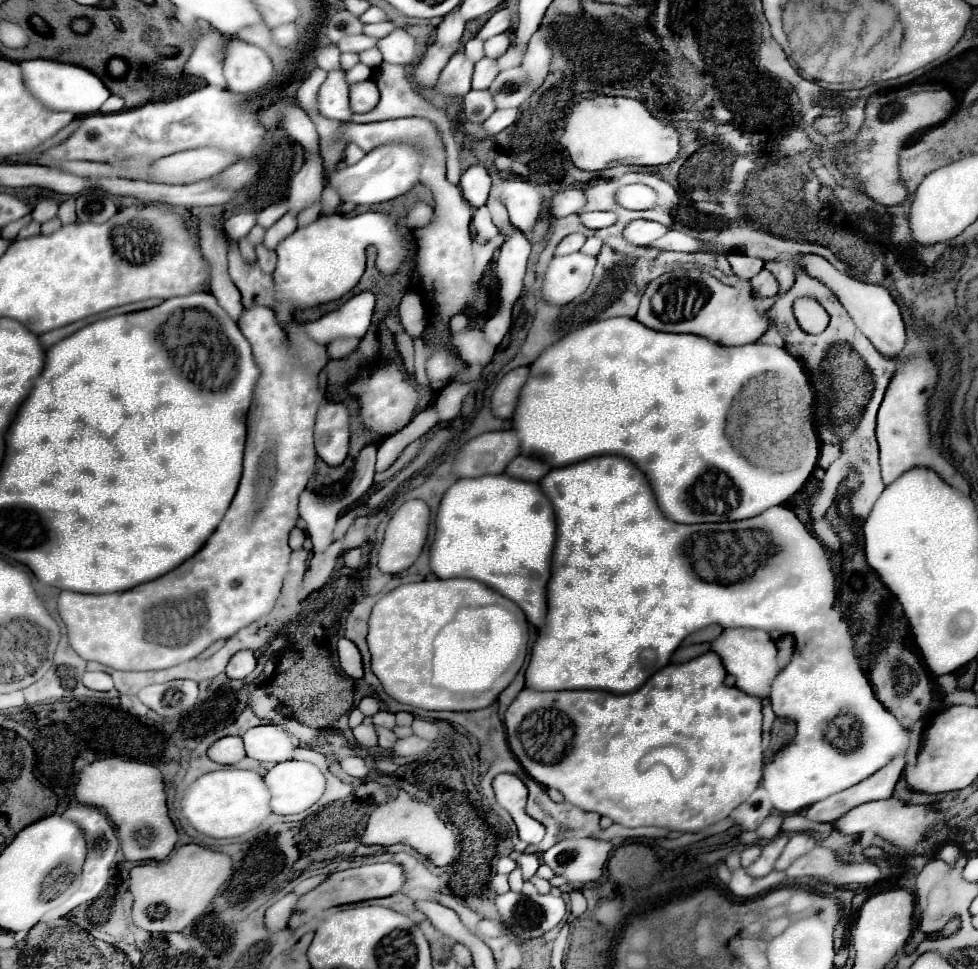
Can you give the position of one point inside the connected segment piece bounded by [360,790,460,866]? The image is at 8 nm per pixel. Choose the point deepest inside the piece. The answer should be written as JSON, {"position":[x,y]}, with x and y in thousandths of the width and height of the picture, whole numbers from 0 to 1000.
{"position":[415,846]}

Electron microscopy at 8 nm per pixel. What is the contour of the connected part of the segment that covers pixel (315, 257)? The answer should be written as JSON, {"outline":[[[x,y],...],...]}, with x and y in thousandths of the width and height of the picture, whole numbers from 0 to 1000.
{"outline":[[[350,221],[327,223],[323,229],[311,233],[311,235],[305,235],[294,246],[290,246],[290,250],[286,250],[286,254],[282,256],[282,262],[284,262],[284,272],[282,272],[282,279],[278,285],[280,285],[280,293],[282,293],[282,308],[286,310],[286,318],[282,318],[282,324],[284,324],[284,332],[288,336],[292,334],[292,330],[301,318],[313,318],[313,316],[339,312],[339,310],[346,310],[352,303],[356,303],[368,291],[368,287],[372,283],[372,272],[374,272],[372,254],[360,244],[356,227]]]}

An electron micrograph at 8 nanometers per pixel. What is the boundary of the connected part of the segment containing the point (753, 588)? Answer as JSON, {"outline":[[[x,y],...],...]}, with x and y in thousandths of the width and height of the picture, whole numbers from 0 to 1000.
{"outline":[[[609,471],[601,473],[597,477],[577,481],[577,483],[566,483],[562,489],[558,489],[552,495],[554,506],[560,510],[560,514],[566,520],[569,528],[569,539],[571,539],[571,553],[569,553],[569,566],[564,574],[564,596],[560,601],[560,636],[558,636],[558,646],[552,650],[550,660],[544,669],[544,679],[538,691],[538,710],[546,712],[620,712],[628,716],[642,716],[652,712],[667,696],[677,691],[691,669],[697,665],[697,660],[722,646],[736,644],[738,648],[775,648],[781,652],[800,652],[812,656],[814,671],[812,671],[812,683],[802,689],[796,700],[789,706],[789,716],[787,724],[791,731],[793,739],[804,739],[814,745],[814,762],[798,774],[789,786],[781,788],[781,803],[779,809],[785,815],[787,828],[791,830],[793,836],[812,840],[818,838],[826,832],[830,832],[836,826],[843,826],[851,819],[857,819],[900,793],[904,793],[908,786],[912,786],[918,780],[924,780],[926,774],[933,768],[933,757],[928,751],[924,751],[904,729],[894,718],[892,708],[888,706],[888,700],[883,698],[877,677],[873,675],[873,660],[869,658],[869,646],[857,627],[857,611],[855,611],[855,590],[851,586],[851,578],[843,566],[843,561],[824,545],[824,541],[812,530],[812,526],[804,522],[789,522],[781,530],[773,535],[765,535],[761,539],[740,539],[740,541],[716,541],[716,543],[699,543],[693,539],[687,539],[679,533],[675,526],[669,506],[658,493],[658,487],[648,481],[648,477],[642,477],[642,473],[634,471]]]}

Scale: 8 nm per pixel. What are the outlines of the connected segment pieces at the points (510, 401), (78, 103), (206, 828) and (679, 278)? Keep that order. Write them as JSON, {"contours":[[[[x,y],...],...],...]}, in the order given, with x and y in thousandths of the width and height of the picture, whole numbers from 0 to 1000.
{"contours":[[[[532,378],[528,382],[521,382],[507,398],[503,407],[503,427],[509,431],[524,431],[528,423],[528,413],[532,409],[532,402],[536,394],[540,392],[540,378]]],[[[39,60],[39,62],[20,64],[20,70],[25,74],[25,87],[29,89],[29,93],[33,93],[33,99],[57,116],[74,116],[76,120],[98,118],[98,116],[102,116],[102,109],[112,99],[110,91],[106,91],[104,83],[98,76],[94,76],[88,70],[76,68],[76,66]]],[[[229,793],[204,801],[190,813],[186,824],[186,840],[202,859],[215,865],[221,861],[241,865],[264,854],[278,840],[274,828],[276,819],[270,811],[270,803],[264,797]]],[[[687,279],[663,293],[650,330],[673,343],[703,343],[740,357],[761,357],[773,353],[787,338],[783,322],[775,320],[773,312],[773,305],[759,303],[718,279]]]]}

